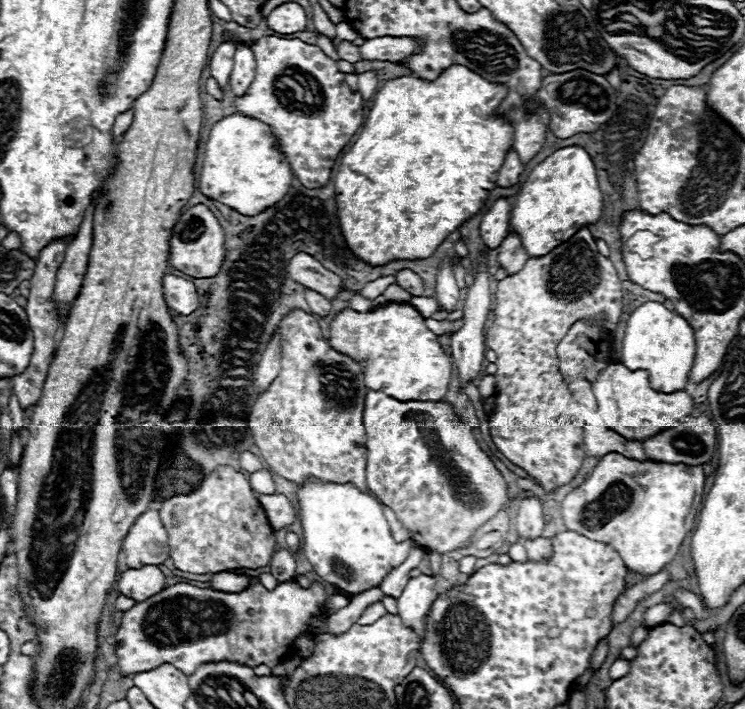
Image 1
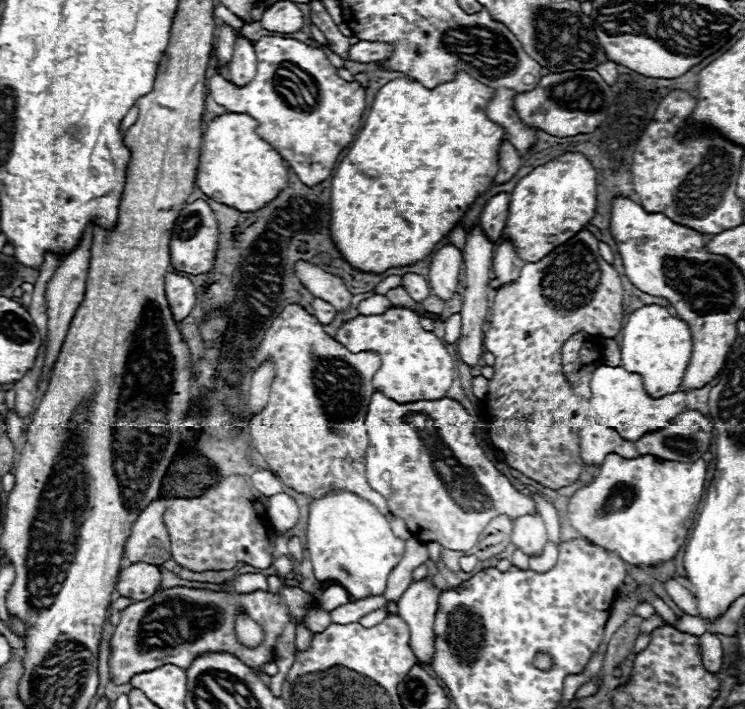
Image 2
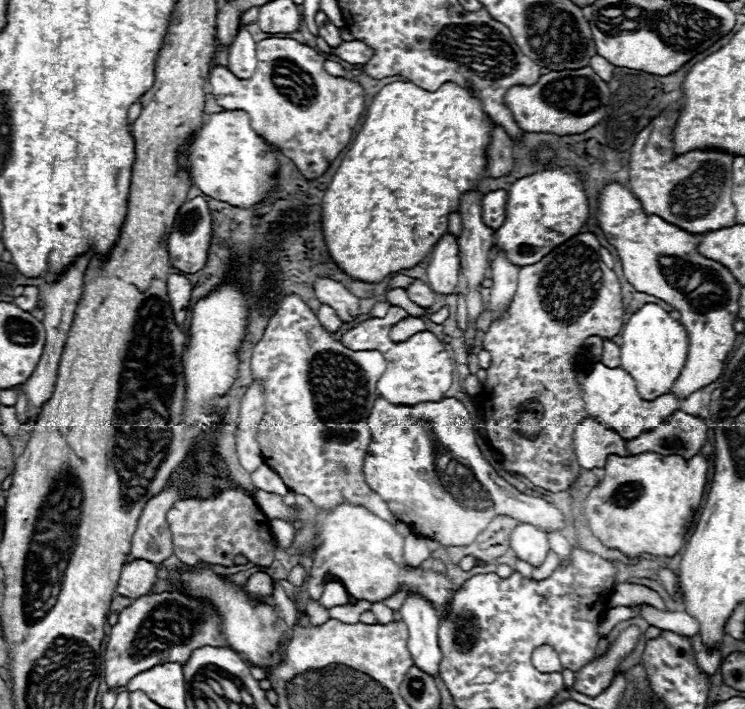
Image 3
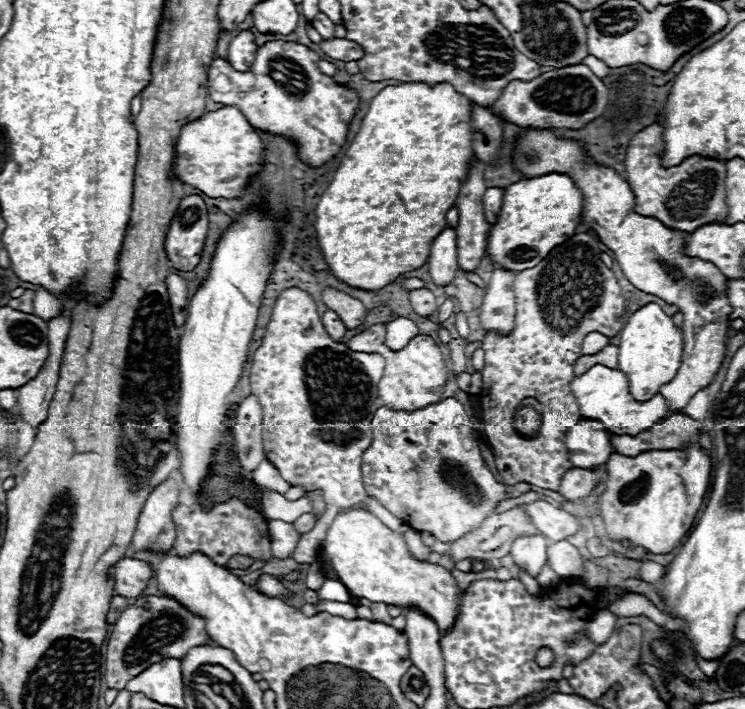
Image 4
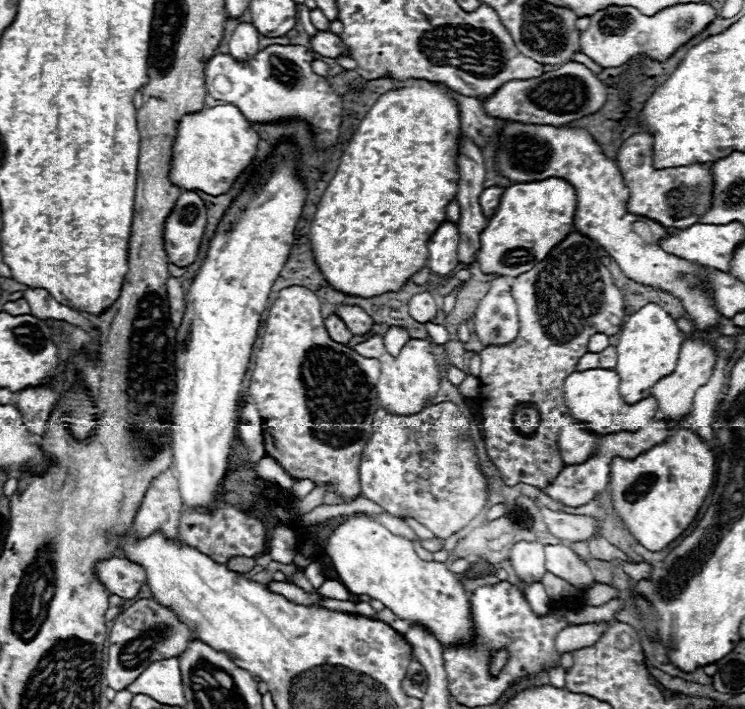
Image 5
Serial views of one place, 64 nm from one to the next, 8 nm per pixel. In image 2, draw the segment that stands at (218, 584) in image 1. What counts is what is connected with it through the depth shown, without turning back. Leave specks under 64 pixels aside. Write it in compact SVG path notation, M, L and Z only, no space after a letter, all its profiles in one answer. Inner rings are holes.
M244 574L234 582L234 590L240 594L250 594L256 590L268 592L268 578L264 574Z

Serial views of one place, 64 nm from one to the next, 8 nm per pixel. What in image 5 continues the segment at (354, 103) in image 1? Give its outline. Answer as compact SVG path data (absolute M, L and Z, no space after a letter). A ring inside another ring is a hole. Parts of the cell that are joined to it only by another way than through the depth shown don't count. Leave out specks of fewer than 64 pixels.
M280 44L260 50L248 62L238 62L230 54L216 54L206 64L206 90L216 100L238 106L250 122L276 122L284 118L308 120L314 124L318 146L330 146L338 140L342 102L328 80L312 72L312 60L314 56L306 46Z

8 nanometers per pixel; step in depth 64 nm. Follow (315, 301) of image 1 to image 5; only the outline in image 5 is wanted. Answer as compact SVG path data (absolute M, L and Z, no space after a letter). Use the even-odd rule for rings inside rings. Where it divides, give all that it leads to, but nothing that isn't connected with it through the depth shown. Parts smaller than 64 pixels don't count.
M328 316L324 320L324 326L326 326L326 330L328 330L328 334L330 334L330 338L334 342L340 342L340 344L348 344L350 342L352 332L346 328L346 324L338 316Z

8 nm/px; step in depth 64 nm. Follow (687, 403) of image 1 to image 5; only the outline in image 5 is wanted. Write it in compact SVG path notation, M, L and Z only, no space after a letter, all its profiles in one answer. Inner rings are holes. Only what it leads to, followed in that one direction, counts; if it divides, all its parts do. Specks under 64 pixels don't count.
M594 368L594 370L584 370L584 372L572 372L564 380L564 402L570 410L570 416L576 422L582 422L590 432L594 434L616 434L616 432L634 432L644 426L656 416L656 400L650 398L650 402L636 402L636 404L624 404L620 392L620 378L614 370L606 368Z

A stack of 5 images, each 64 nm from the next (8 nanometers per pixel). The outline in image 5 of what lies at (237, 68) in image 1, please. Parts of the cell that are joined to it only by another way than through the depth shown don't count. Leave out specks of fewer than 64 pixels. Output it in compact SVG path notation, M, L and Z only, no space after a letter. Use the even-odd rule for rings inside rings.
M240 22L228 42L230 54L238 60L248 60L258 52L258 30L252 22Z

